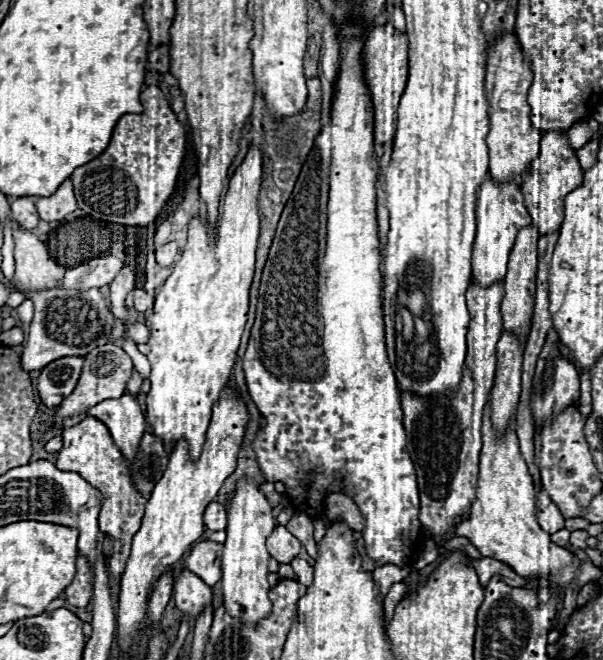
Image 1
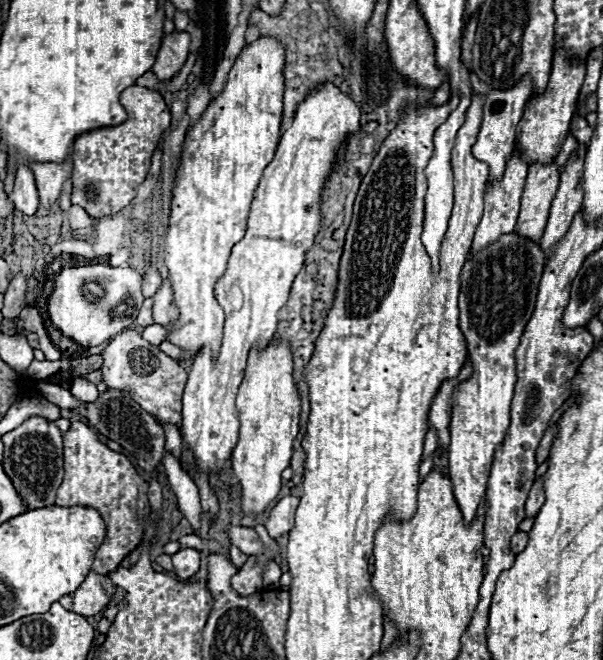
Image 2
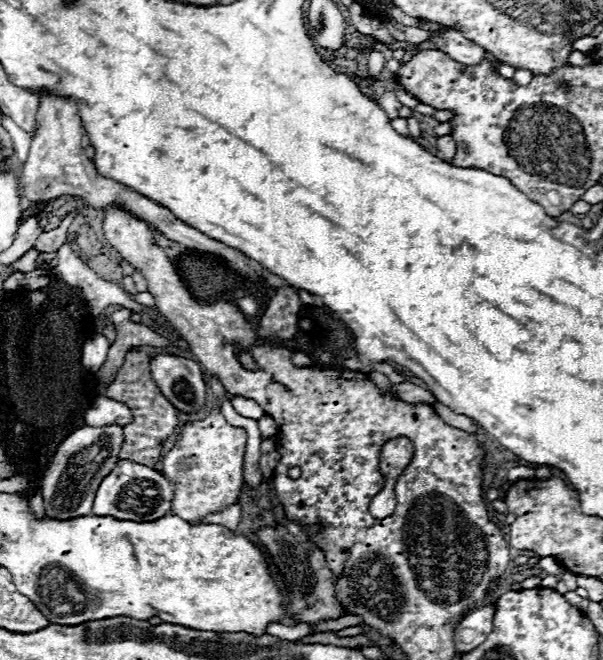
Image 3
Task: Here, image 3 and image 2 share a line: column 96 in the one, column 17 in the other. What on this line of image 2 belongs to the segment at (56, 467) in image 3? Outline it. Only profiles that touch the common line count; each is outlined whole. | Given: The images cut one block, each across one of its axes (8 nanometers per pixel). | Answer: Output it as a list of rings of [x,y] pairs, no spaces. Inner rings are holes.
[[[30,416],[16,430],[2,436],[4,442],[4,460],[2,466],[12,478],[14,486],[20,490],[20,496],[28,502],[28,508],[52,506],[56,490],[62,482],[62,432],[56,428],[56,422],[42,416]]]

